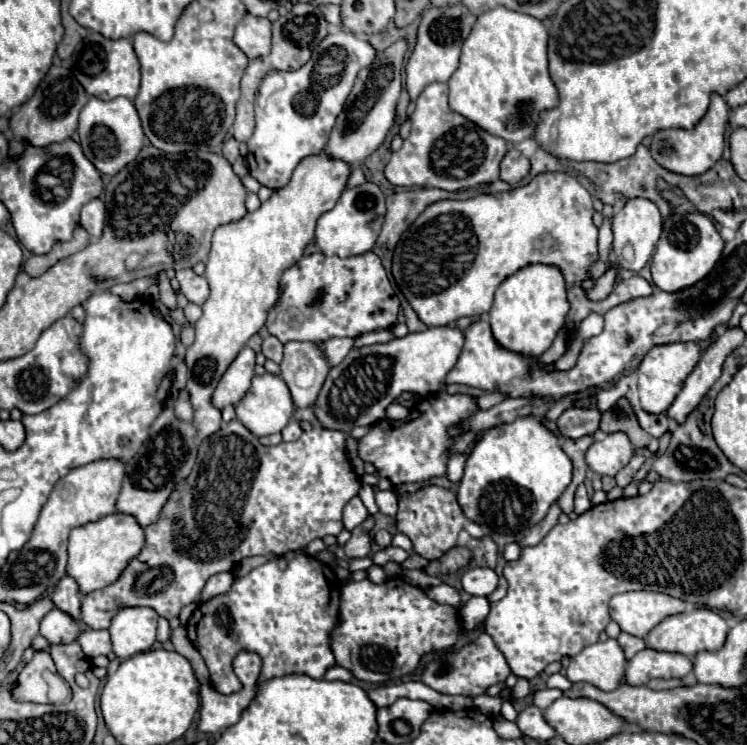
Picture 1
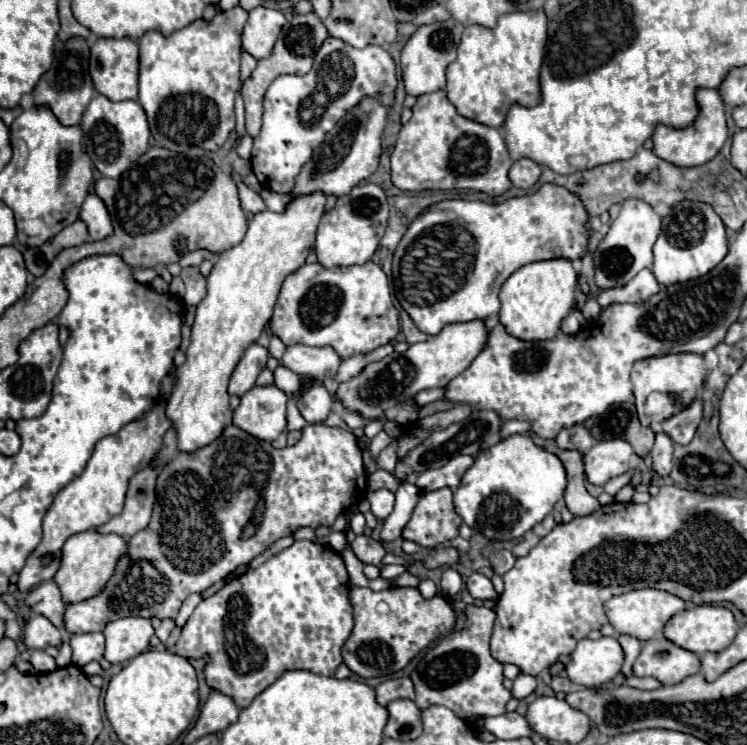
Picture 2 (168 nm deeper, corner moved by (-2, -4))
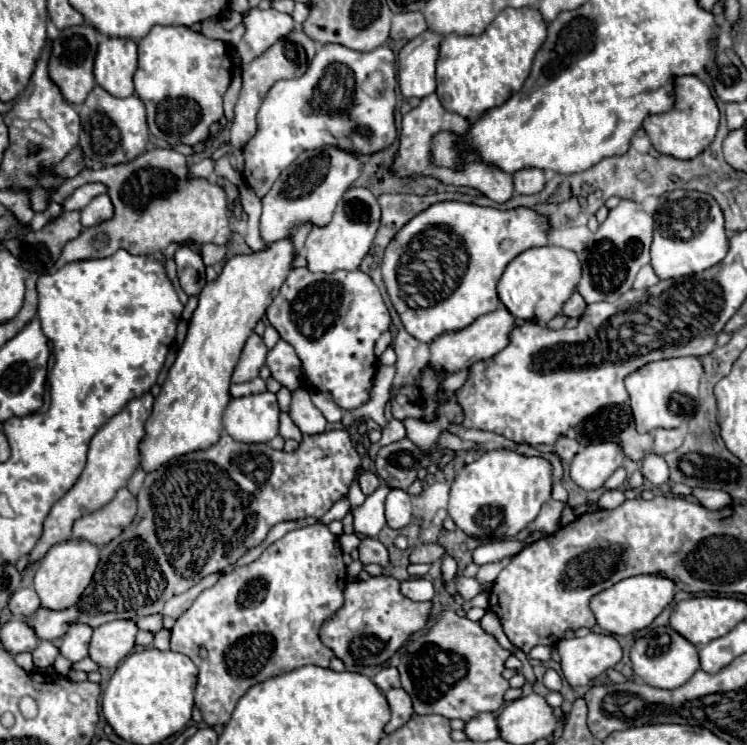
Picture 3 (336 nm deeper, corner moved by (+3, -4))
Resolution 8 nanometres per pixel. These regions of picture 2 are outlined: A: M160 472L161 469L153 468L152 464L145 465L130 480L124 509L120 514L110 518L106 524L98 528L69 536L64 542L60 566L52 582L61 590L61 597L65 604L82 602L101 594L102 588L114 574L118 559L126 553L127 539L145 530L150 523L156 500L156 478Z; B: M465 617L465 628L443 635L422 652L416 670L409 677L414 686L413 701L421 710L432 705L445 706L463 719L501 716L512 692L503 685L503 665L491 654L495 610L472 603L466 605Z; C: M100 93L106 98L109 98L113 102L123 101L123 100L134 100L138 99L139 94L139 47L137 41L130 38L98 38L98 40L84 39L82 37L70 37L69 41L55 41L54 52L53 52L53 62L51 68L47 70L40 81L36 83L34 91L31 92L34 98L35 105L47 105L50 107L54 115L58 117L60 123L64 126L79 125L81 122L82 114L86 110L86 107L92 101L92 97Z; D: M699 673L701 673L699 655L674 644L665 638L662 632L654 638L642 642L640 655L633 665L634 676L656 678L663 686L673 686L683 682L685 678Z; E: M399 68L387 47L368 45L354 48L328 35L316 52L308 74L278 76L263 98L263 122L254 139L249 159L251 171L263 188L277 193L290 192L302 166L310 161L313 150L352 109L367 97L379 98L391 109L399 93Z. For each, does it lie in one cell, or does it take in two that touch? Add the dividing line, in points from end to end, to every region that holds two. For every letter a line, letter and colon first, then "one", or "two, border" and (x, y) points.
A: two, border (95, 528), (100, 533), (117, 533), (126, 539)
B: one
C: two, border (91, 42), (88, 56), (88, 71), (93, 87), (97, 92)
D: one
E: one

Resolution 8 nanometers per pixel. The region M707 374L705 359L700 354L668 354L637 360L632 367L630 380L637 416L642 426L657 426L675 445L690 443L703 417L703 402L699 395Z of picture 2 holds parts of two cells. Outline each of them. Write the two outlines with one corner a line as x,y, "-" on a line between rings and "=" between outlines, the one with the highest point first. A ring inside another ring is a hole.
693,353
668,354
667,356
637,360
632,367
633,400
637,416
644,427
659,423
685,410
699,397
706,381
708,369
703,355
=
696,397
696,400
688,408
659,423
657,428
669,436
672,443
684,446
690,443
695,436
702,417
703,402
700,397

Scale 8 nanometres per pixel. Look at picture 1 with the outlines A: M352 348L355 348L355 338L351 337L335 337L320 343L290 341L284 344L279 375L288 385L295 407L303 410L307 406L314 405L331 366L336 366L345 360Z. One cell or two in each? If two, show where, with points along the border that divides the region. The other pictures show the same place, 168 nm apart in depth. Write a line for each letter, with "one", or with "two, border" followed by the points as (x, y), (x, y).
A: two, border (319, 343), (324, 355), (330, 367)

